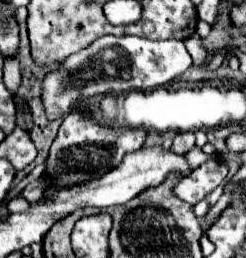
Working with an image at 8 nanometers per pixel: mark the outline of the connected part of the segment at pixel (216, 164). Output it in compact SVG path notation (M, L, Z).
M209 160L203 166L199 166L197 170L193 170L193 176L183 178L175 190L177 196L183 198L185 202L197 204L199 200L203 200L213 188L217 188L219 184L223 184L223 178L227 174L227 164L223 160Z

